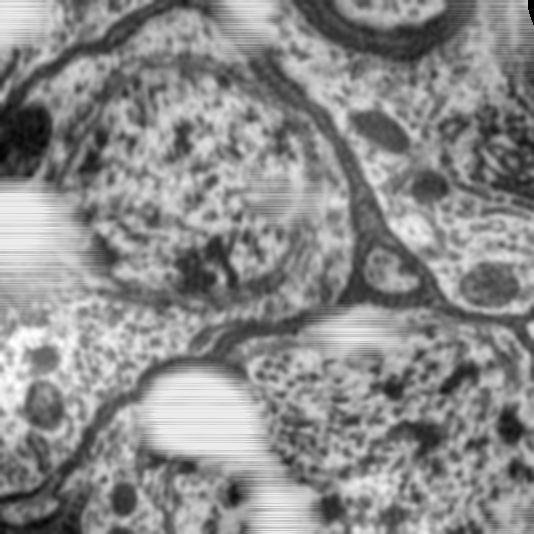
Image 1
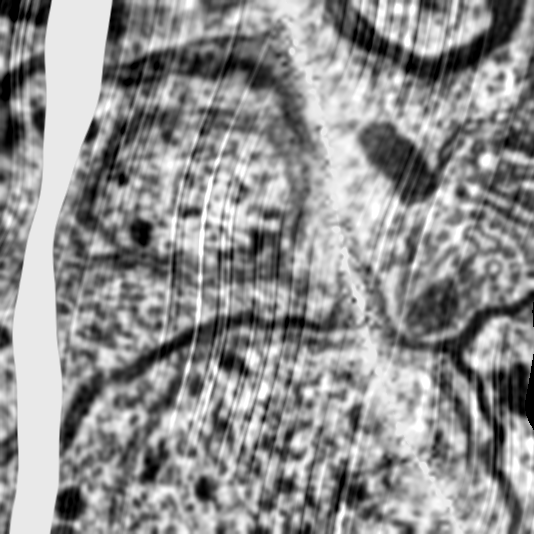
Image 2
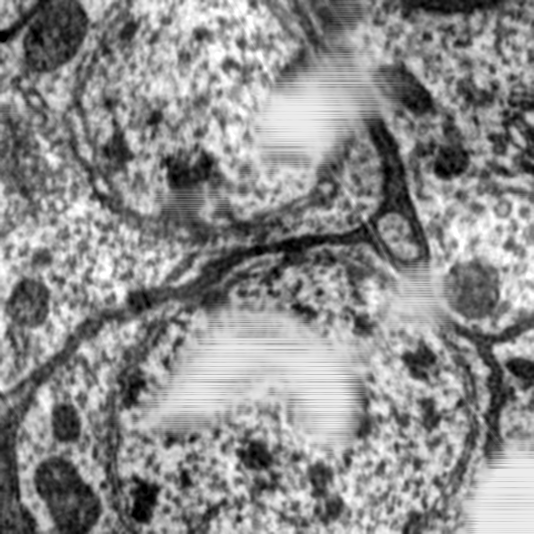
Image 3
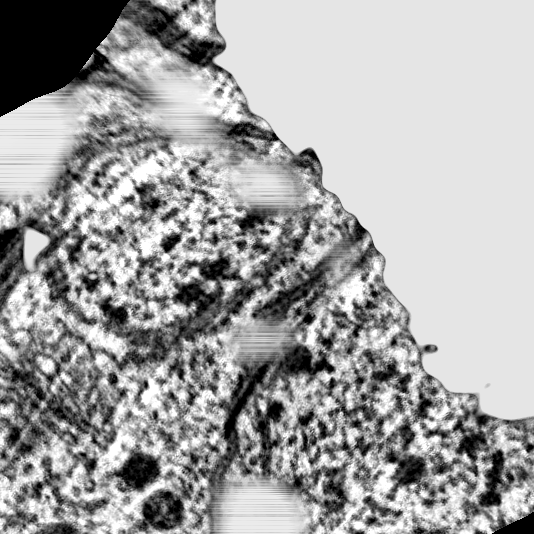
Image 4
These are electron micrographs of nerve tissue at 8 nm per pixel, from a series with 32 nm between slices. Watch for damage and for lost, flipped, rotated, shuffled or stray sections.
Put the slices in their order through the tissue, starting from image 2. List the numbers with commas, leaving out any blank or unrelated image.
2, 4, 1, 3

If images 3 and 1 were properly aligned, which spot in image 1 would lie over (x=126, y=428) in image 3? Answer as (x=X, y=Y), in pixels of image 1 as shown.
(x=184, y=493)

